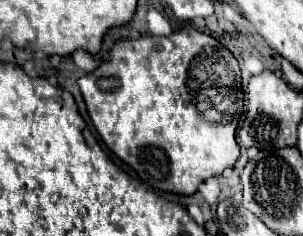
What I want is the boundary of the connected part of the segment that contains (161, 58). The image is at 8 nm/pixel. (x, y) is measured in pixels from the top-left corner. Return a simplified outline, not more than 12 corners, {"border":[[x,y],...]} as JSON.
{"border":[[195,28],[79,88],[107,148],[191,196],[233,168],[237,60]]}

